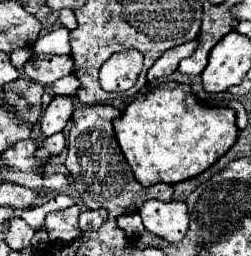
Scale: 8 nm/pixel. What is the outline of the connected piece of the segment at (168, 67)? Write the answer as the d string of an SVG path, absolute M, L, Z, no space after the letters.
M198 38L192 40L192 42L186 42L186 44L180 44L178 48L172 48L168 50L164 56L160 56L150 68L148 68L148 74L146 74L146 80L152 82L156 78L162 78L162 76L170 76L172 72L176 72L178 68L178 62L186 56L190 56L198 46Z

